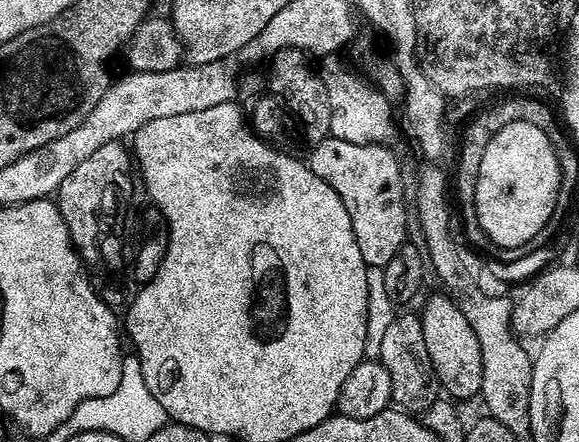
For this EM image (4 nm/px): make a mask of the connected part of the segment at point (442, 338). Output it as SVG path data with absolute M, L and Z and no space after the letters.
M440 293L435 295L421 310L421 318L423 321L423 332L425 333L425 349L429 349L429 361L433 361L433 369L435 376L439 378L440 388L452 400L471 399L478 396L481 392L481 345L477 345L477 333L473 333L473 325L469 325L469 321L465 321L465 313L461 313L461 309L457 309L454 299L446 294Z

